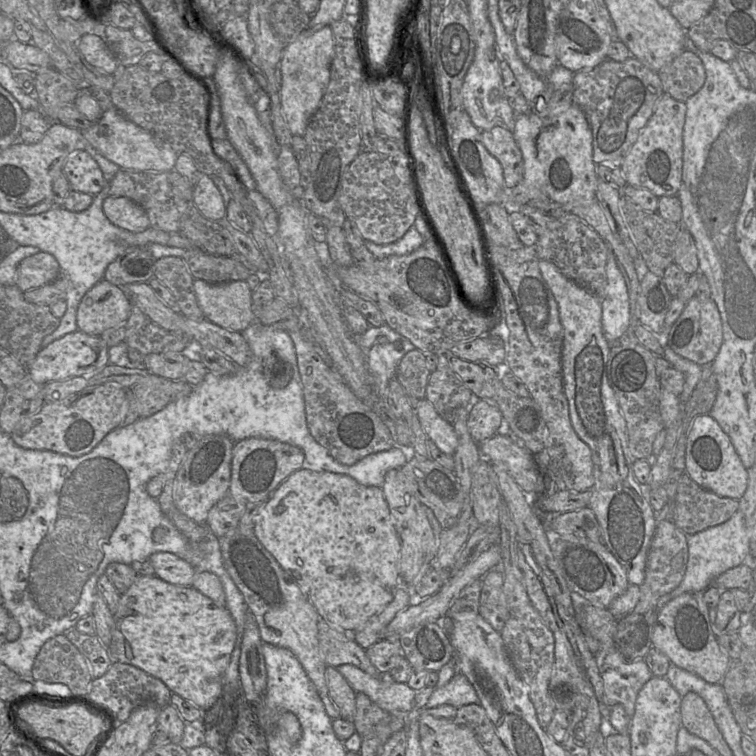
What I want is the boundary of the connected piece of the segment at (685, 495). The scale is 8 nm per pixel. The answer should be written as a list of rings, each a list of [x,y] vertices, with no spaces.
[[[684,473],[679,479],[672,521],[685,534],[695,534],[726,522],[738,508],[738,500],[704,489]]]

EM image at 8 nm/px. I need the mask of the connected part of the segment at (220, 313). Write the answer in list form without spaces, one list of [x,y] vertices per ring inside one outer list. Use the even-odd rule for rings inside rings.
[[[194,279],[194,292],[205,319],[243,332],[255,321],[252,291],[246,280],[209,283]]]

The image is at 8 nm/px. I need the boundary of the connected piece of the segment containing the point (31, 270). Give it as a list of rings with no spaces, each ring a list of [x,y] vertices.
[[[39,251],[19,263],[15,285],[26,292],[54,281],[60,274],[61,269],[54,256]]]

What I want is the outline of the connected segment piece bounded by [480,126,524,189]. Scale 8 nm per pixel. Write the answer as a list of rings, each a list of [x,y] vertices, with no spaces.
[[[501,126],[480,131],[481,142],[502,166],[505,187],[512,189],[521,182],[524,174],[522,152],[512,131]]]

